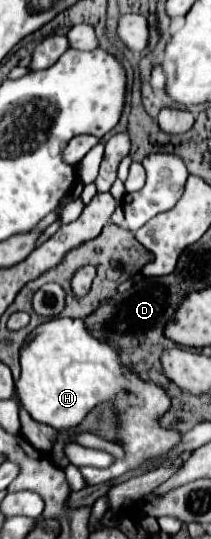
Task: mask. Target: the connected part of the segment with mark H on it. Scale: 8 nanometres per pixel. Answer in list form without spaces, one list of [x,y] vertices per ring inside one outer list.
[[[53,318],[37,326],[29,334],[29,342],[21,348],[21,378],[17,380],[17,396],[33,420],[49,424],[57,430],[77,428],[87,414],[103,402],[113,404],[117,442],[125,456],[109,468],[79,468],[87,486],[115,480],[127,472],[139,470],[145,462],[153,462],[151,470],[183,466],[191,452],[167,456],[183,438],[175,428],[161,428],[161,416],[169,412],[171,398],[167,390],[155,382],[143,380],[129,368],[119,352],[107,342],[95,338],[83,320]]]

